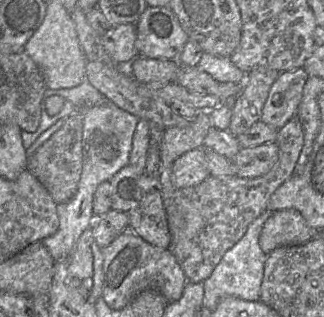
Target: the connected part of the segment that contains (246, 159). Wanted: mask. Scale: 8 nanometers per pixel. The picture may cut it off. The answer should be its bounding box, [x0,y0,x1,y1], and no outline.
[231,142,278,178]

